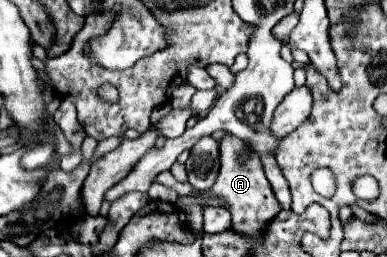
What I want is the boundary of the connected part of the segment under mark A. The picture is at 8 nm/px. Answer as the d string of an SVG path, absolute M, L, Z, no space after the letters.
M225 134L219 142L219 150L221 150L221 170L219 176L213 184L213 188L199 192L199 196L183 196L177 200L177 208L185 210L187 204L199 204L203 206L205 200L209 198L221 198L225 200L225 208L231 212L231 220L233 220L233 228L241 234L249 234L249 236L259 236L261 230L265 228L265 224L269 220L275 218L275 214L281 210L267 178L263 172L263 164L259 160L259 156L255 156L255 152L247 152L247 160L239 162L239 156L243 154L243 150L247 150L245 142L239 140L237 136Z

